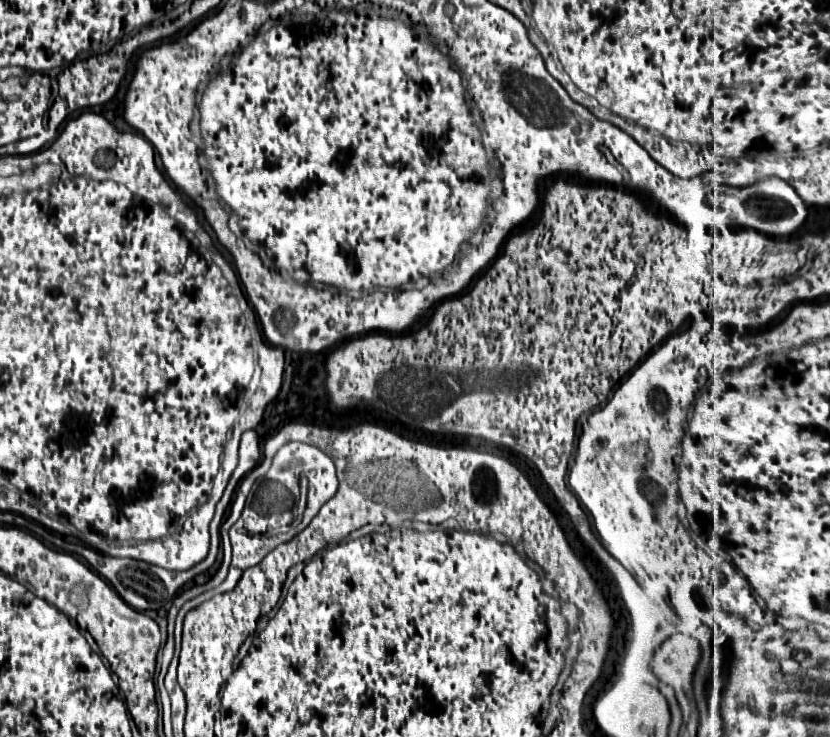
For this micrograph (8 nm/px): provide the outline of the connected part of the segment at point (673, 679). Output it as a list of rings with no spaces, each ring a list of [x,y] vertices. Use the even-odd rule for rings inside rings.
[[[671,635],[663,641],[651,659],[653,675],[667,685],[673,685],[675,697],[681,703],[681,695],[693,695],[691,677],[697,665],[699,645],[689,635]]]

